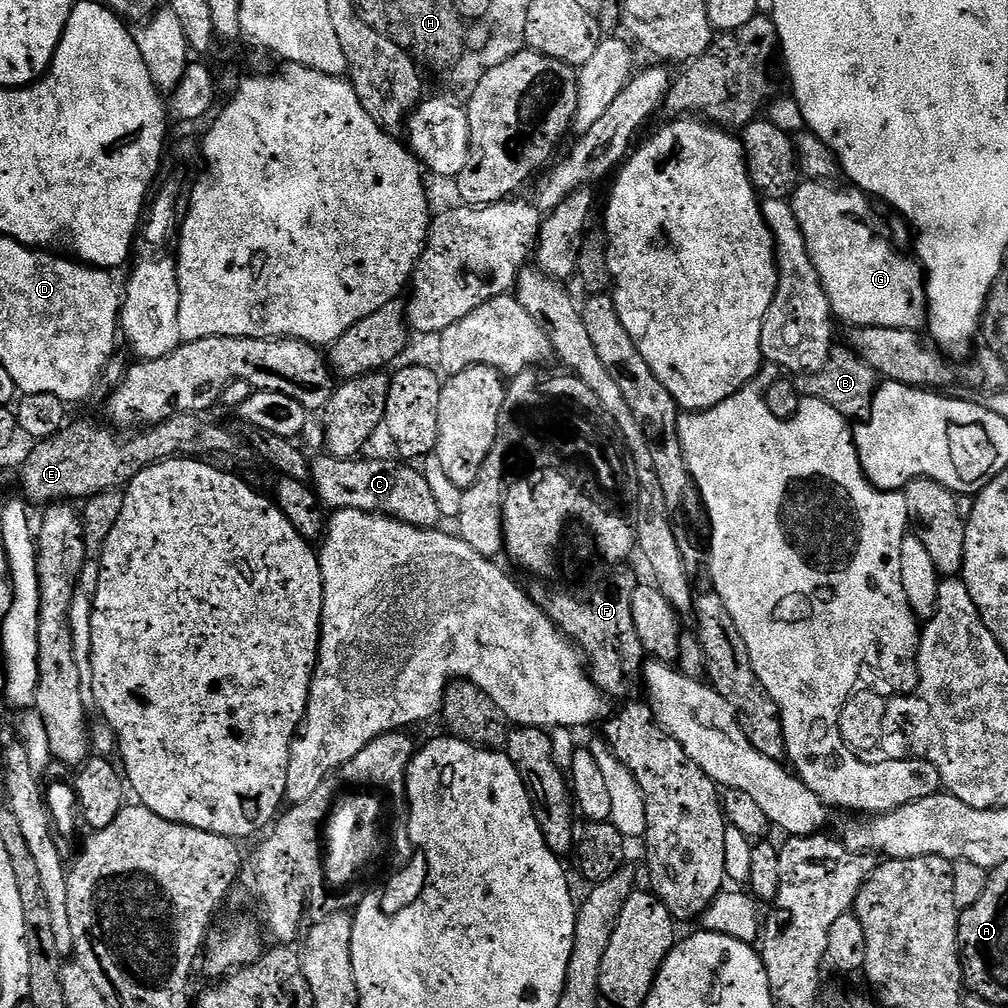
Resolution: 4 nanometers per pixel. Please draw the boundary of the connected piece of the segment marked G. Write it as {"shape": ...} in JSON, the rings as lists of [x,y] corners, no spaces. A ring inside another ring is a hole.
{"shape":[[[805,179],[797,183],[796,191],[790,197],[790,203],[794,210],[794,218],[798,218],[798,226],[806,238],[806,246],[810,258],[814,262],[814,270],[818,270],[818,278],[826,290],[826,298],[832,307],[832,315],[852,328],[865,328],[866,326],[878,326],[879,328],[910,328],[920,330],[925,327],[928,315],[928,294],[926,291],[926,273],[919,263],[911,255],[899,256],[892,247],[893,241],[886,235],[885,229],[880,228],[876,221],[876,212],[872,209],[873,201],[865,193],[859,190],[844,188],[832,188],[831,183],[819,180]],[[848,211],[852,216],[860,220],[860,228],[872,235],[869,242],[866,237],[860,236],[856,240],[856,248],[860,253],[848,260]]]}

